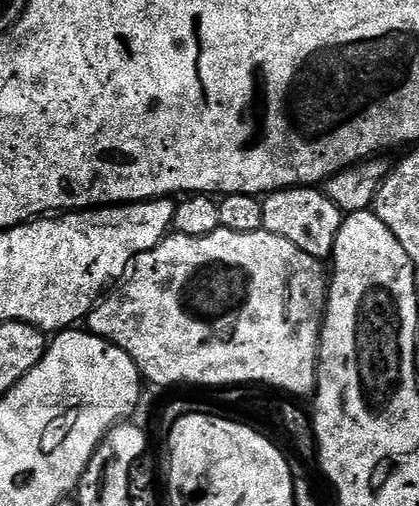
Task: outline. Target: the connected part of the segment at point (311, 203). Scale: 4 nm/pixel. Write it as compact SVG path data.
M293 186L287 190L273 190L263 199L262 224L274 236L290 240L294 248L302 248L310 256L321 260L332 257L332 249L338 240L338 232L345 220L345 213L328 199L323 189L311 186Z

